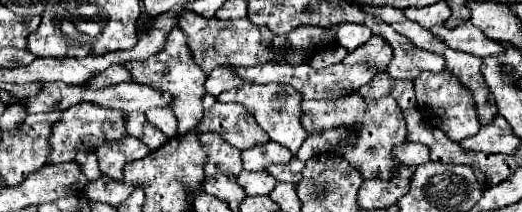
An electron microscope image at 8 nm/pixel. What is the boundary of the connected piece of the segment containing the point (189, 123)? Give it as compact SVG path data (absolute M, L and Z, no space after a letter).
M173 28L173 32L169 34L167 46L165 50L161 50L159 54L147 58L145 62L137 62L137 64L125 64L133 76L133 82L141 82L141 84L149 84L161 92L169 92L173 96L173 112L179 120L179 134L189 132L197 126L199 116L203 114L203 106L201 106L201 98L205 94L203 82L205 82L205 74L201 72L201 68L193 62L191 52L187 48L185 42L185 34L181 32L181 28Z

